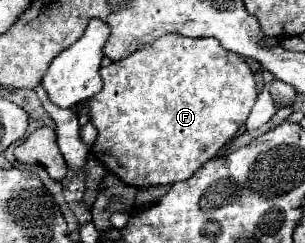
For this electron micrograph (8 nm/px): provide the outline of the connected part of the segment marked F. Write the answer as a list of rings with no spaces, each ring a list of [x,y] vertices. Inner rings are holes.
[[[166,35],[160,37],[152,47],[144,47],[120,61],[114,61],[108,67],[100,69],[100,77],[104,81],[104,87],[98,95],[94,95],[92,99],[86,101],[86,105],[90,107],[90,121],[94,123],[94,127],[98,129],[98,143],[94,145],[94,155],[104,163],[104,167],[108,171],[112,171],[114,175],[118,175],[124,183],[134,185],[134,187],[152,187],[152,185],[172,185],[176,181],[186,181],[188,177],[194,175],[194,171],[204,165],[204,161],[212,159],[220,147],[224,147],[226,141],[230,141],[236,131],[246,123],[248,113],[254,107],[256,101],[256,83],[252,79],[252,71],[246,65],[244,57],[224,49],[216,39],[190,39],[190,37],[180,37],[180,35]]]

